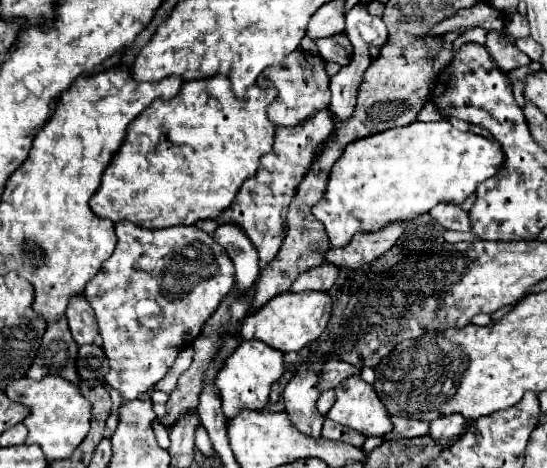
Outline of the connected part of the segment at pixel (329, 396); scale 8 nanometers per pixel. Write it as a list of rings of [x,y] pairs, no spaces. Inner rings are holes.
[[[327,390],[327,392],[323,392],[323,394],[319,396],[319,400],[317,400],[317,410],[325,416],[325,414],[331,410],[333,402],[335,402],[335,392],[333,392],[333,390]]]

